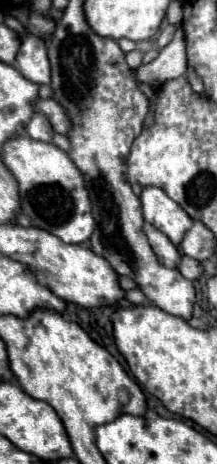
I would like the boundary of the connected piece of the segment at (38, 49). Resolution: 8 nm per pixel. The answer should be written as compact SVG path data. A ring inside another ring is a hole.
M26 34L22 46L16 56L18 72L34 82L34 84L48 84L50 82L50 62L46 54L46 44L42 38Z

